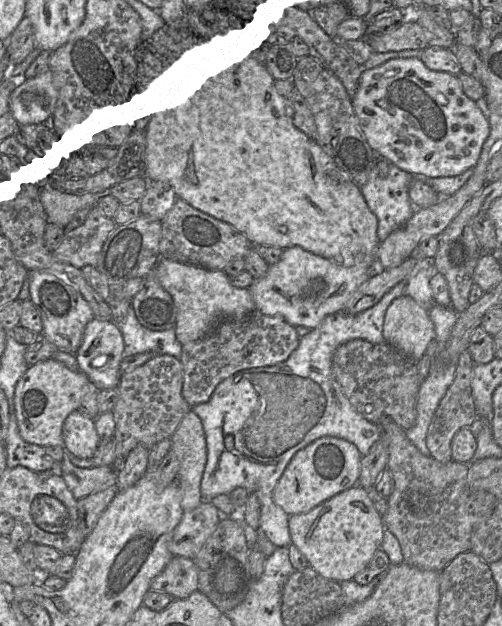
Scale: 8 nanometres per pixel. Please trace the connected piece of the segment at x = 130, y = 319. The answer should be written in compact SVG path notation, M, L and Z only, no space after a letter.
M132 307L127 310L124 322L118 327L124 341L124 356L150 352L154 355L172 355L178 359L181 357L183 345L177 340L175 329L154 331L144 327Z

